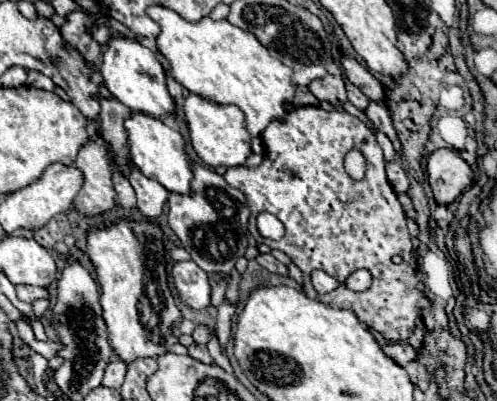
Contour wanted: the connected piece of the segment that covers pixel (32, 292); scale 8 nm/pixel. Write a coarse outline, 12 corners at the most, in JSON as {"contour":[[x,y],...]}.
{"contour":[[20,284],[16,294],[22,302],[48,298],[42,286]]}

